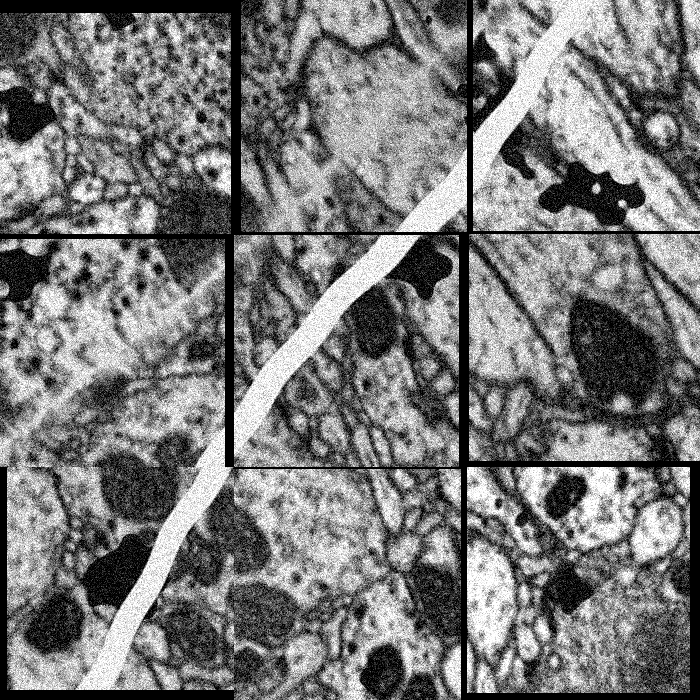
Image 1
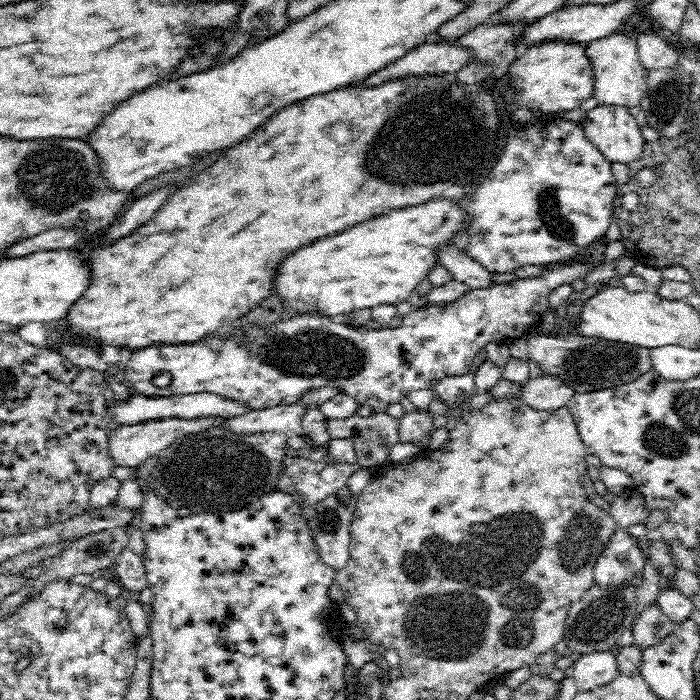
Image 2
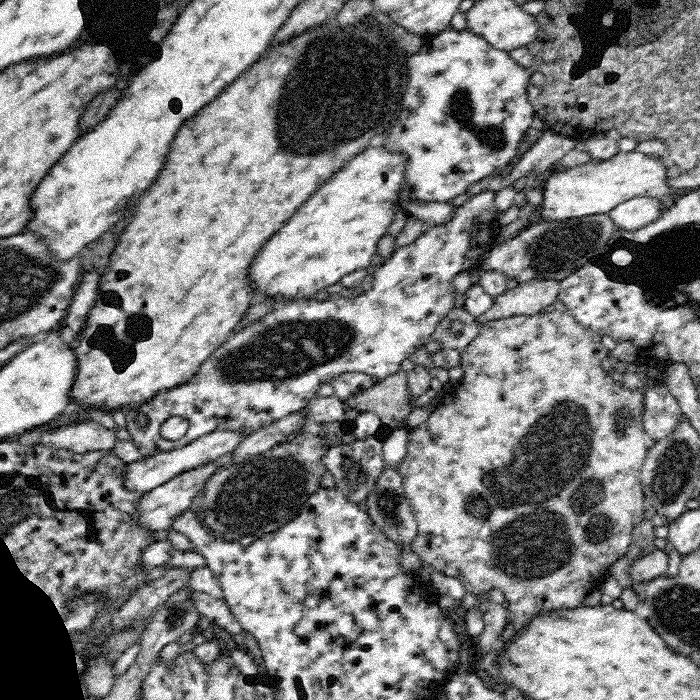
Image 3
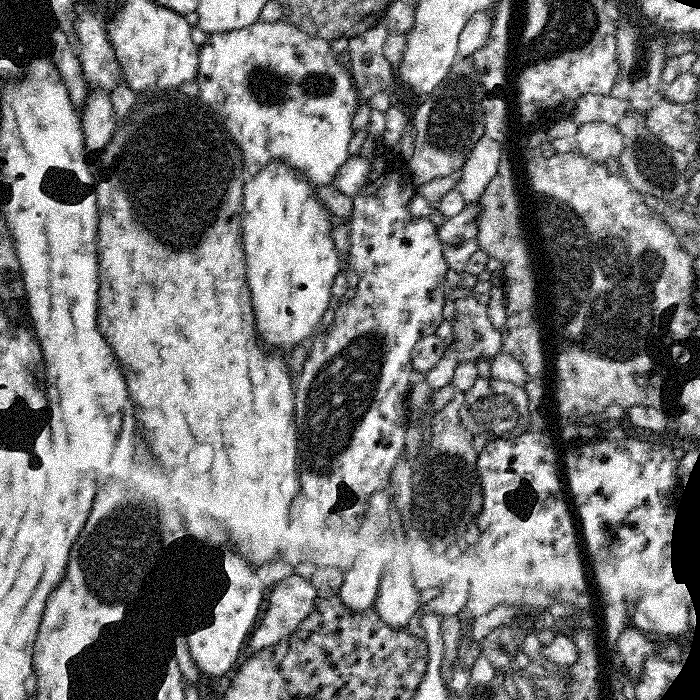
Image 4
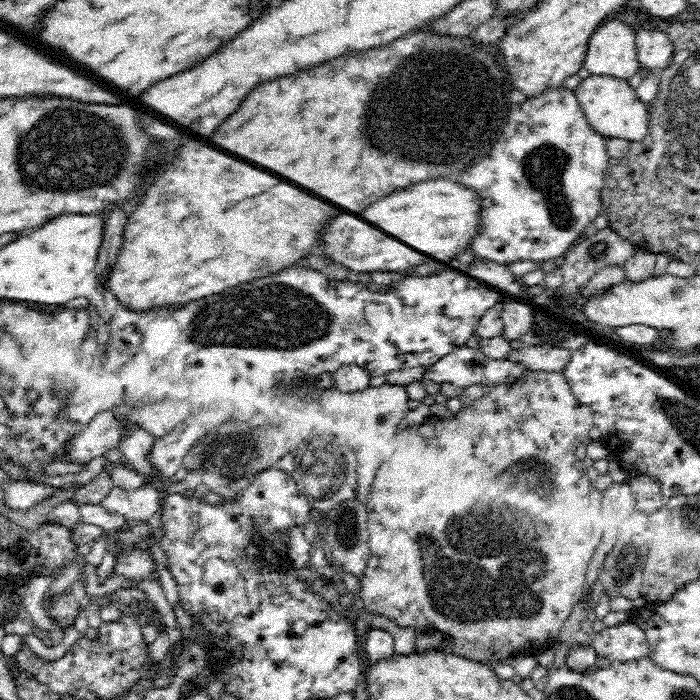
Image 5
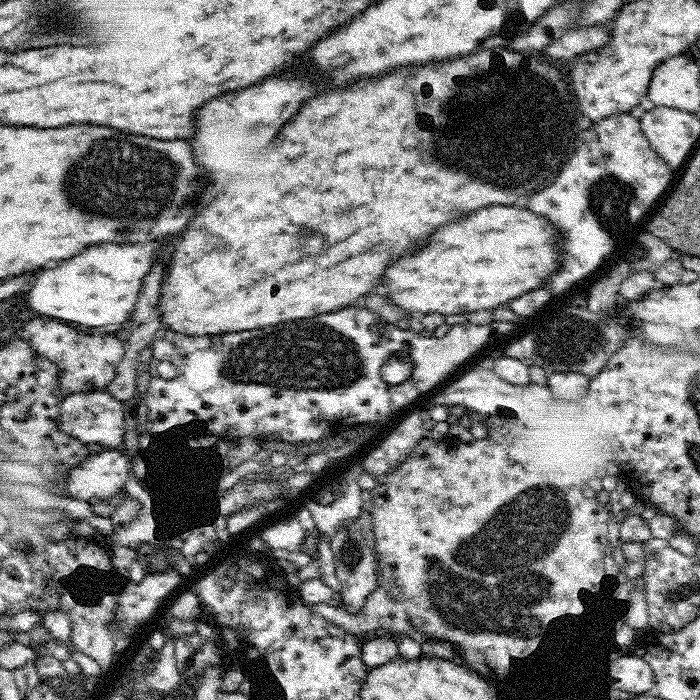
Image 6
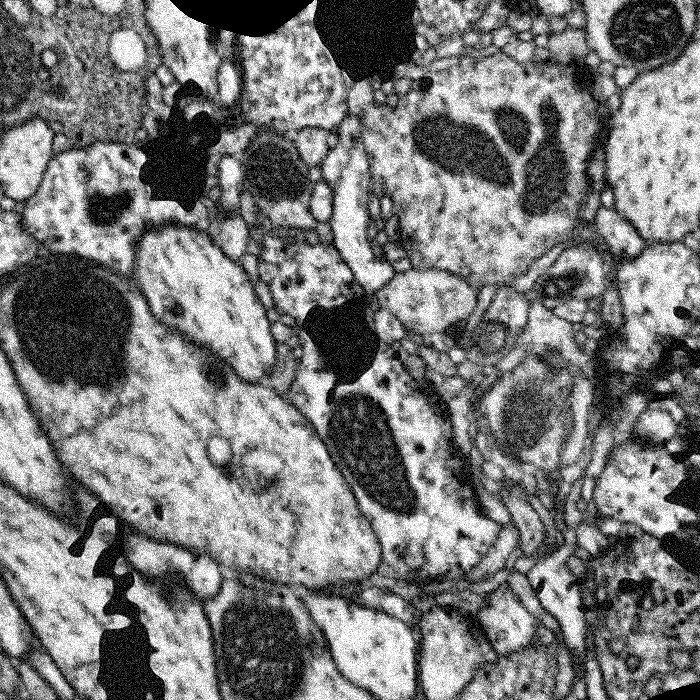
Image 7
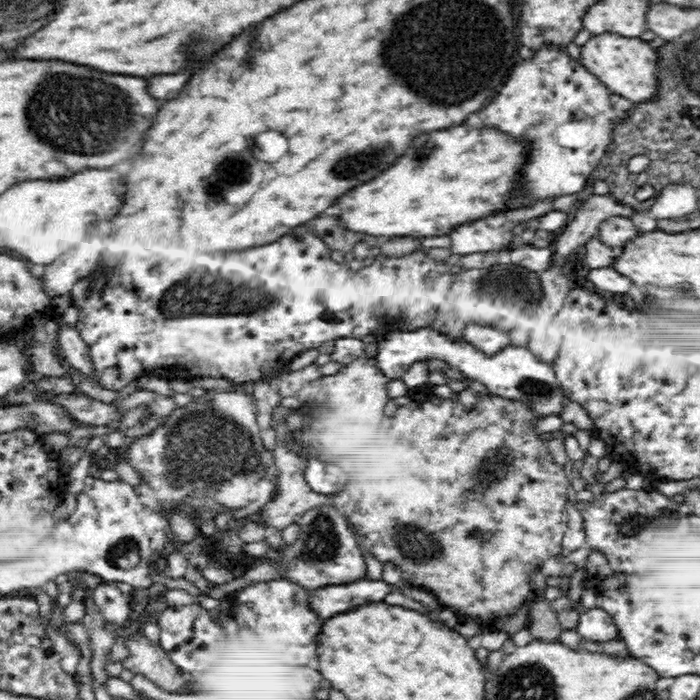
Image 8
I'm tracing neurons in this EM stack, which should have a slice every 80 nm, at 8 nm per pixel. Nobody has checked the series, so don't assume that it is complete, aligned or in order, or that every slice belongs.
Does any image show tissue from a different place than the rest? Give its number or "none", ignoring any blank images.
none

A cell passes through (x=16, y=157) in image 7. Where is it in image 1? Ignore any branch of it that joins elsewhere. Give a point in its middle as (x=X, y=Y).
(x=658, y=526)

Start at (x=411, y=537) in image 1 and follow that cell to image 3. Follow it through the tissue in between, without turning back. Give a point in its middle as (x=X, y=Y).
(x=531, y=297)

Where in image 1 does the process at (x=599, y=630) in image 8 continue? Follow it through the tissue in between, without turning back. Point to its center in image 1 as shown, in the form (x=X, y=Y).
(x=150, y=640)

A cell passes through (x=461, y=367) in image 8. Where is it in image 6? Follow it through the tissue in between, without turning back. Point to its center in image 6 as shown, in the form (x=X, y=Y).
(x=485, y=391)

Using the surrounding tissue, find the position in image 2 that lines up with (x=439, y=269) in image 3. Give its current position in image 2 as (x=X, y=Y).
(x=469, y=337)

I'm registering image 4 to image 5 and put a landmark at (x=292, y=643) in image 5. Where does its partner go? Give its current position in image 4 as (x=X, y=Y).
(x=613, y=498)

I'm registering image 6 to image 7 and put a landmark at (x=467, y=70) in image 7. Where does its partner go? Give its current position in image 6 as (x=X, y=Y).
(x=593, y=570)

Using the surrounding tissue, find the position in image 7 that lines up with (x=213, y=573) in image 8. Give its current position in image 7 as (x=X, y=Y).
(x=643, y=368)

